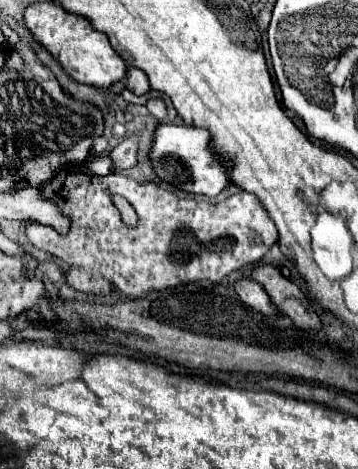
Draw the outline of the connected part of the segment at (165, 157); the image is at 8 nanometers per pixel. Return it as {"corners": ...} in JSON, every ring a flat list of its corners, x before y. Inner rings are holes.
{"corners":[[162,123,156,129,154,135,154,147,150,153,150,161,154,165,154,171,158,177,176,189,188,191,188,193,200,193,208,197,220,195,226,187,232,185,230,175,226,173,228,163,222,163,222,157,214,153,210,147,210,133,206,129,178,125,178,123]]}

